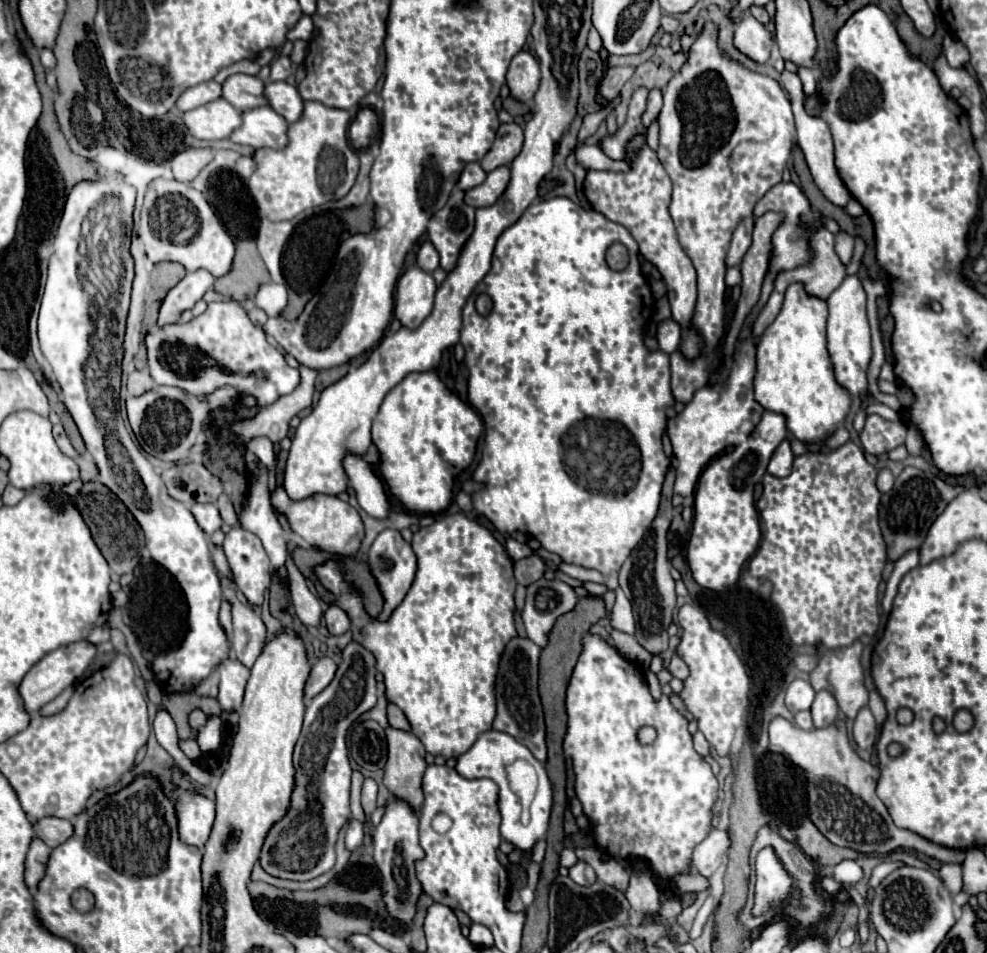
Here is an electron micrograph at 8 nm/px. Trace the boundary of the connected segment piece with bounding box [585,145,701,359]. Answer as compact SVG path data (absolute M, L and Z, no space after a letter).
M641 145L641 149L635 153L635 157L629 161L629 169L615 173L615 171L587 171L587 179L585 179L585 197L589 199L589 203L593 205L593 209L601 211L607 219L621 223L623 227L627 227L627 231L633 235L633 239L639 243L639 251L641 255L651 261L659 273L663 275L665 283L667 283L667 297L669 297L669 305L671 305L671 313L673 319L677 323L681 323L683 327L683 341L681 341L681 353L685 357L697 357L701 351L701 337L689 327L689 319L693 315L693 307L697 301L697 275L695 275L695 267L691 263L691 259L687 257L687 253L683 251L683 247L677 241L675 235L675 225L673 219L669 215L669 203L671 203L671 179L665 173L665 169L661 167L661 161L657 159L657 153L653 149L649 149L649 145Z

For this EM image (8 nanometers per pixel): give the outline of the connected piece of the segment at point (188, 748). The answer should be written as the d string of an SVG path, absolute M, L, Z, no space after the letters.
M189 737L189 739L181 739L181 741L179 741L179 747L181 747L181 751L183 751L189 759L193 759L193 761L201 755L201 749L197 747L197 741L195 741L193 737Z

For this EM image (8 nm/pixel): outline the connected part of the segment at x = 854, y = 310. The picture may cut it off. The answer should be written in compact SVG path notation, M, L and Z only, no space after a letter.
M847 275L843 283L829 295L829 319L827 319L827 347L835 365L837 381L855 397L867 391L867 365L871 361L871 333L865 311L865 289L857 275Z

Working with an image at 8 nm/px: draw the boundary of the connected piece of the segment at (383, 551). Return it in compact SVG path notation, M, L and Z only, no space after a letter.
M385 529L377 535L377 539L373 541L371 549L369 549L369 559L367 559L367 565L371 569L371 575L375 577L377 581L377 587L383 595L383 611L373 617L375 621L387 621L391 617L391 613L395 611L395 607L403 601L403 597L407 595L411 583L413 583L413 577L415 577L415 569L417 569L417 559L415 559L415 553L411 549L411 545L401 537L401 533L397 529Z

